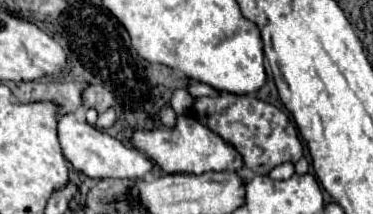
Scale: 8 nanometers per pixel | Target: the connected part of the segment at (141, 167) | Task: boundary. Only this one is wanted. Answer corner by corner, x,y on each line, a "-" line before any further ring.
61,114
57,120
57,136
65,158
89,178
149,178
151,160
147,160
137,148
129,148
117,138
101,132
87,122
79,122
75,114

